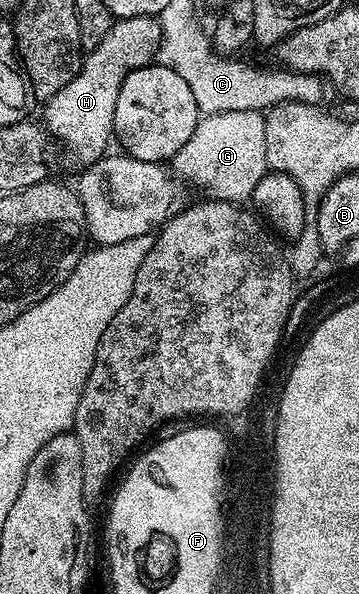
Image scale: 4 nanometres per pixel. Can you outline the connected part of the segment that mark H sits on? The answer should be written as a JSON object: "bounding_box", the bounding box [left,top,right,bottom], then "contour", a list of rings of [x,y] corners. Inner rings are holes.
{"bounding_box":[44,16,162,165],"contour":[[[133,16],[127,20],[115,19],[114,24],[100,38],[100,46],[89,49],[82,61],[82,68],[60,90],[45,101],[44,127],[55,141],[58,140],[79,160],[79,165],[101,160],[114,136],[116,94],[129,72],[149,68],[155,63],[158,47],[162,42],[162,25],[152,16]]]}

